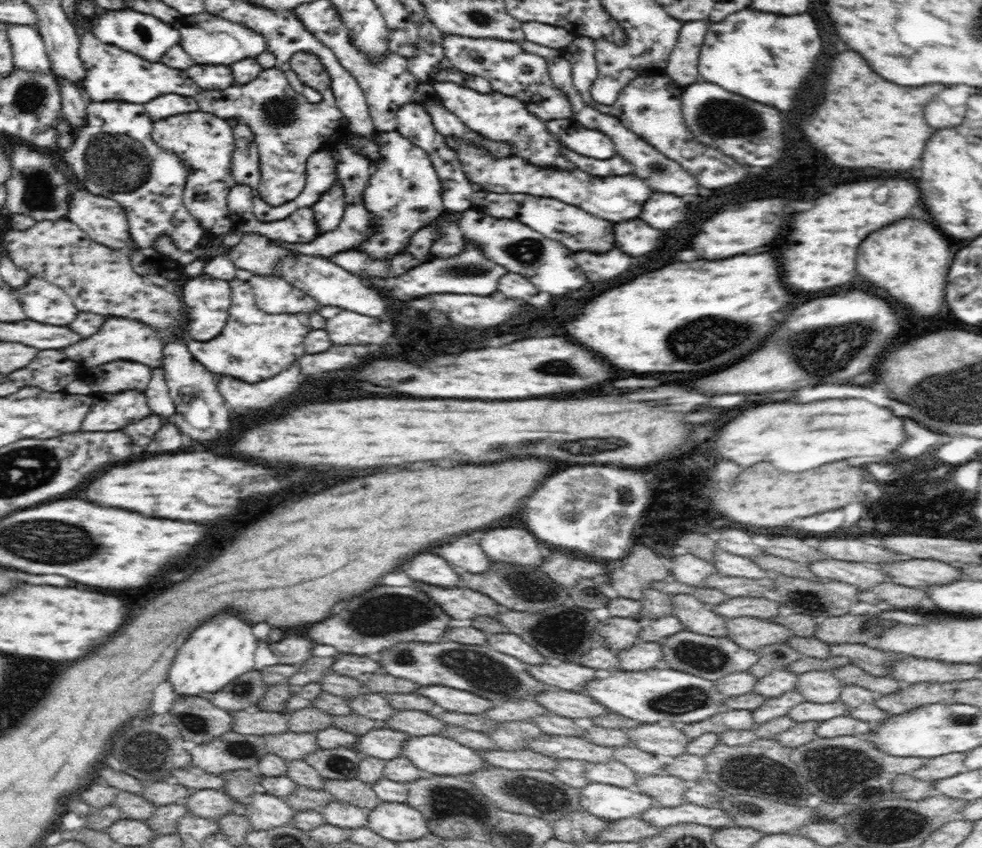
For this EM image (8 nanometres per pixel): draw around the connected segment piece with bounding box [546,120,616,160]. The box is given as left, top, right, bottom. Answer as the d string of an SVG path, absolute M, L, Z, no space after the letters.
M550 120L550 122L546 122L546 126L552 134L556 134L560 138L560 142L564 146L568 146L570 150L574 150L582 156L590 156L590 158L598 158L598 160L608 160L608 158L616 156L614 144L606 134L588 130L588 128L580 126L576 120Z

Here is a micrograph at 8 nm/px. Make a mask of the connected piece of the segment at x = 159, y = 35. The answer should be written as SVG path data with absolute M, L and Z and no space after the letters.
M114 10L114 12L98 14L96 17L97 22L93 24L91 31L96 38L99 38L104 44L120 46L138 56L144 56L150 62L158 62L160 56L164 56L164 52L168 48L172 48L174 44L180 42L176 28L164 24L162 20L158 20L150 14L140 14L134 10Z

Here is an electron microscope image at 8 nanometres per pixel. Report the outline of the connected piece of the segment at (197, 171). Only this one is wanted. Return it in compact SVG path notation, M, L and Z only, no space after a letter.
M188 112L178 114L166 120L160 120L154 124L152 140L173 154L188 166L190 176L184 190L184 206L190 210L190 214L200 220L204 228L212 228L214 234L224 234L228 228L232 228L232 220L228 218L228 206L226 196L228 190L236 184L230 171L232 166L232 148L234 148L234 136L232 128L226 120L206 114L206 112Z

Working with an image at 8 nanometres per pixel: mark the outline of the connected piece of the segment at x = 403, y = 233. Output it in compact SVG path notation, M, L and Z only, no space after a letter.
M397 130L380 132L376 135L376 141L380 145L381 157L375 165L378 166L378 170L372 174L370 184L364 192L364 204L372 212L378 226L374 224L374 234L368 240L364 240L366 244L362 242L358 251L350 252L362 252L380 260L404 252L416 230L430 224L445 212L442 204L442 186L430 161L430 155Z

